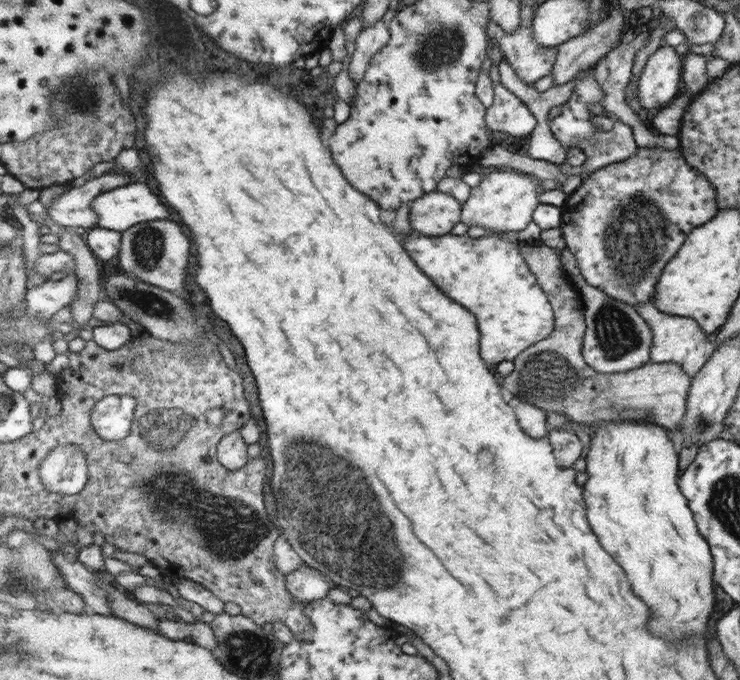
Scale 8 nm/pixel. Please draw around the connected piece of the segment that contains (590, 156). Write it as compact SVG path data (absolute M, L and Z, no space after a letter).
M616 118L610 130L595 132L595 136L589 136L589 140L583 142L575 142L575 146L585 154L585 160L579 166L562 162L561 169L567 176L579 176L586 170L596 171L605 165L622 161L633 156L637 148L629 126Z

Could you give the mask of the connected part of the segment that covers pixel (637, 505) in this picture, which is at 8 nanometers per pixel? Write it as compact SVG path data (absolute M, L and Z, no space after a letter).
M601 421L590 430L589 450L582 464L582 470L587 473L587 479L582 485L582 498L587 498L587 518L591 518L591 530L599 534L599 542L603 542L603 550L611 550L611 554L619 558L619 566L627 570L627 578L631 578L631 586L635 586L635 594L639 594L639 598L643 598L643 602L647 602L647 606L653 608L651 614L655 614L655 618L651 618L651 630L655 630L655 634L659 634L661 638L671 638L671 640L679 640L691 634L703 636L707 628L707 618L713 610L712 558L708 544L705 544L705 540L699 536L695 528L695 522L686 505L687 499L677 490L677 452L673 450L671 440L667 438L663 427L655 423L639 421Z

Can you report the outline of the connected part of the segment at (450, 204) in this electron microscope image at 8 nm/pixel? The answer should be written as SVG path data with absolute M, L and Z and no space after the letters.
M435 190L416 198L409 206L409 225L412 231L427 237L447 235L461 222L461 206L450 194Z

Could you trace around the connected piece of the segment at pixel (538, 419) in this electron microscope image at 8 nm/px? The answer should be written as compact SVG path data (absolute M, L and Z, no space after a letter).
M511 397L510 406L521 429L531 438L541 438L548 434L549 426L545 422L545 412L531 402Z

